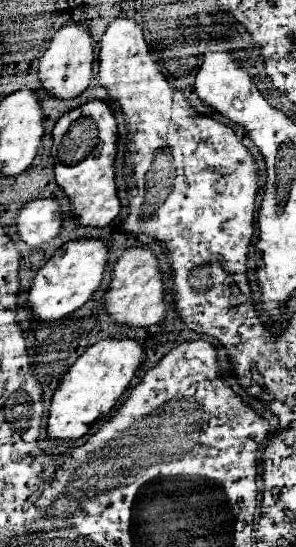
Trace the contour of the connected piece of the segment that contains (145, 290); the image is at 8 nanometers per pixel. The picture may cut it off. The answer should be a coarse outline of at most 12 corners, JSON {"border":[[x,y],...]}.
{"border":[[130,247],[112,269],[106,309],[148,327],[166,311],[156,253]]}

